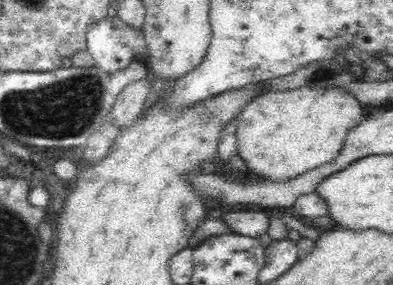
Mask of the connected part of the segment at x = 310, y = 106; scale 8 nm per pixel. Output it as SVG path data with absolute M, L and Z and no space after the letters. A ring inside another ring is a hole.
M301 87L261 94L245 104L237 117L238 155L255 175L264 179L293 179L333 161L346 135L365 120L368 113L357 96L341 87Z

